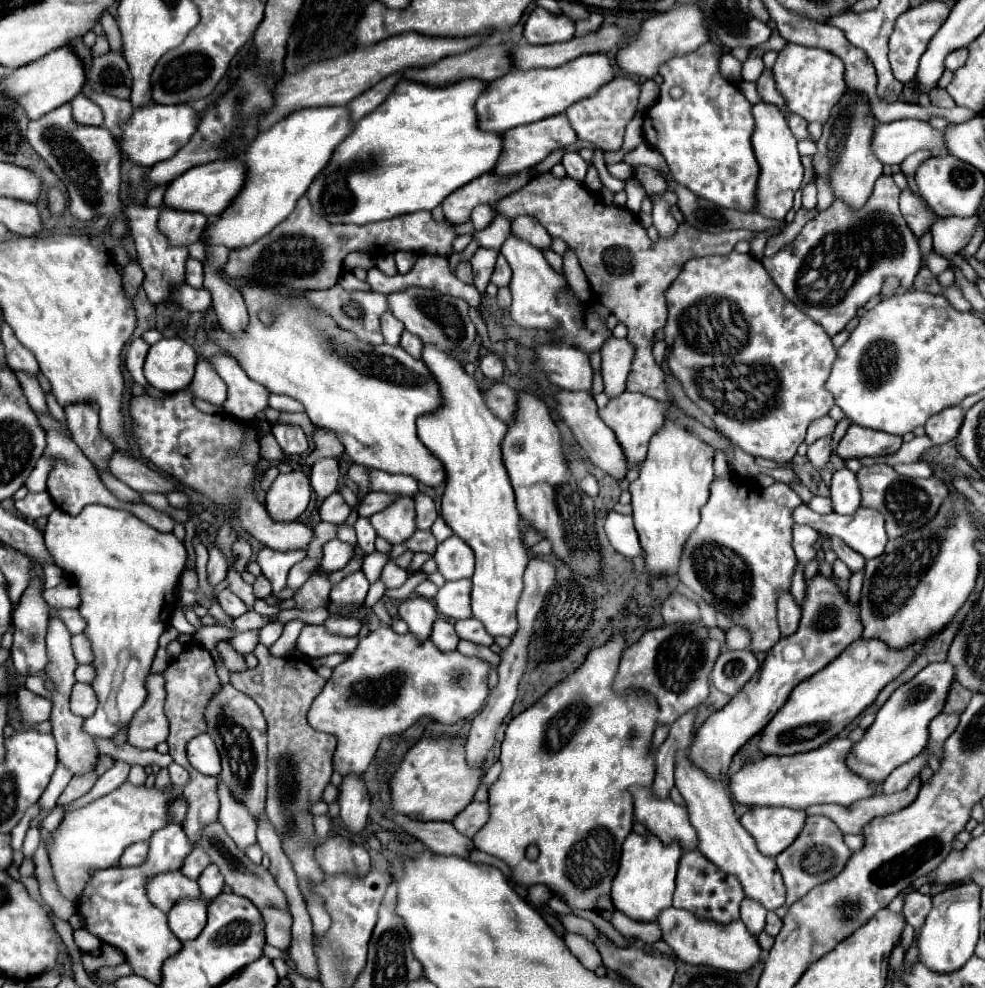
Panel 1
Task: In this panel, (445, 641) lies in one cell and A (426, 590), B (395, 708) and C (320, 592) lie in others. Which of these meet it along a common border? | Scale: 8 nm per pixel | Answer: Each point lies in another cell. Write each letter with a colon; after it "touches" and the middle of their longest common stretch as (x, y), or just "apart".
A: apart
B: touches (439, 648)
C: apart

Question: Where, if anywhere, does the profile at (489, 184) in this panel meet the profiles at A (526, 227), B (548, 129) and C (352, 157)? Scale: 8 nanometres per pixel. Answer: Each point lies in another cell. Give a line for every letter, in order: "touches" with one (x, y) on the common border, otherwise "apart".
A: apart
B: touches (513, 172)
C: touches (466, 184)

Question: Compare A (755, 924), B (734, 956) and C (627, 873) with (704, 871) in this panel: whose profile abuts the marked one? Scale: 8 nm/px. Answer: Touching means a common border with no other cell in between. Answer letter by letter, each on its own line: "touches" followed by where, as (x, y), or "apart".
A: touches (739, 908)
B: touches (704, 918)
C: touches (675, 877)

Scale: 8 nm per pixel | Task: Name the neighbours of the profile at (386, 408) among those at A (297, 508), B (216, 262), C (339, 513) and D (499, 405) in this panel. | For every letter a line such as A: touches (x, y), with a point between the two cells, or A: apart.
A: apart
B: touches (247, 313)
C: apart
D: apart

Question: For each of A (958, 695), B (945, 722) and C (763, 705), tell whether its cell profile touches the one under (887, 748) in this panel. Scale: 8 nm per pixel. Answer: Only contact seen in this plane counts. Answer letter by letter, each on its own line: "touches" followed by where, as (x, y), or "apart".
A: touches (948, 695)
B: touches (928, 727)
C: apart

